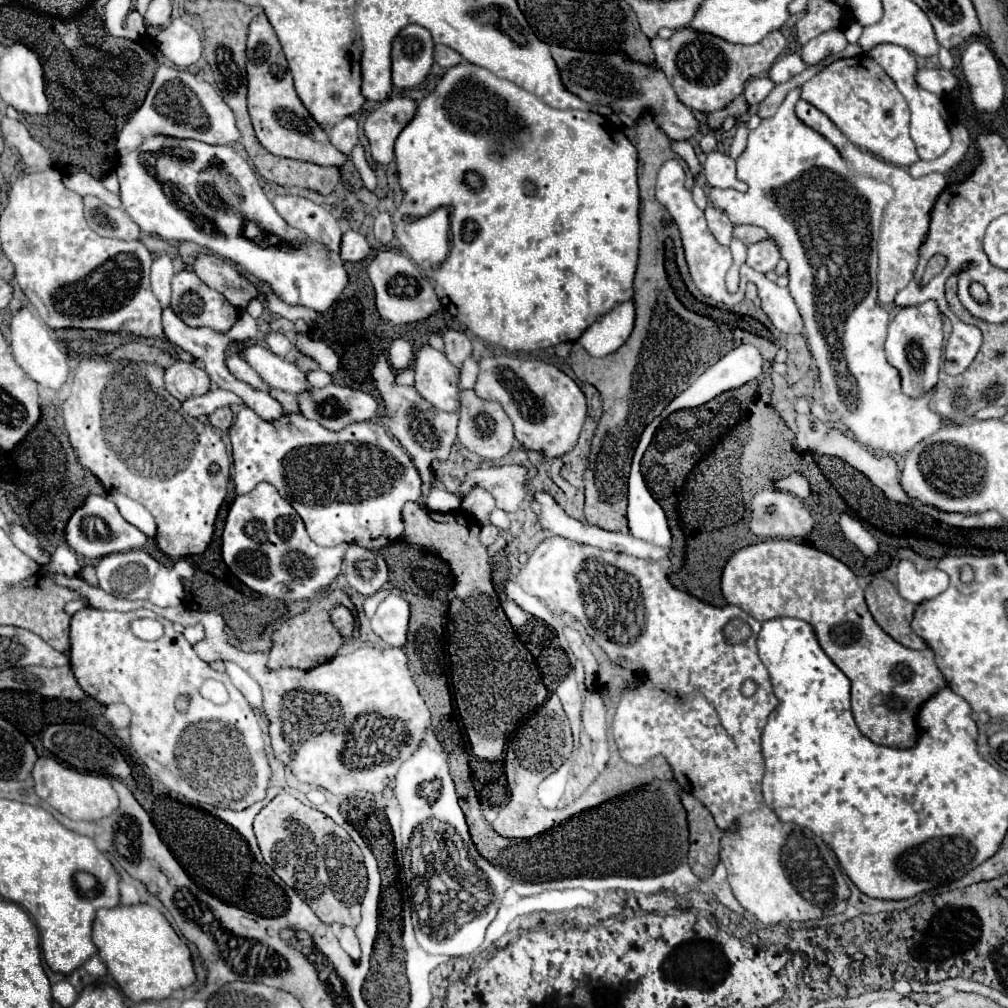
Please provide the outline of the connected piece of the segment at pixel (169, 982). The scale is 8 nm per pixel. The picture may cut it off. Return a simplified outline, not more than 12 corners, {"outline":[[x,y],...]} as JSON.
{"outline":[[140,903],[98,909],[92,941],[132,1001],[196,981],[190,949]]}

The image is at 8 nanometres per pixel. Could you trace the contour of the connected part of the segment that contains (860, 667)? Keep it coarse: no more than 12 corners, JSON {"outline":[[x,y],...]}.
{"outline":[[814,547],[736,551],[722,593],[758,621],[812,623],[878,745],[908,749],[946,687],[894,641],[856,575]]}

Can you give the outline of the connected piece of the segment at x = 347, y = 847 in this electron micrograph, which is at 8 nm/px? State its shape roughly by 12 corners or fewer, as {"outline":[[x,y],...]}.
{"outline":[[290,793],[256,817],[264,861],[324,923],[356,927],[360,847]]}

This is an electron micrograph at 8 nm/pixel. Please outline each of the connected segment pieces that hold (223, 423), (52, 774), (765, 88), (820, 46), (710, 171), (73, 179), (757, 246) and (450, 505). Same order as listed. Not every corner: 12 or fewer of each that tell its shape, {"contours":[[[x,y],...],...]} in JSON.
{"contours":[[[230,407],[216,409],[208,419],[220,431],[232,425]],[[54,757],[34,765],[36,795],[70,819],[120,805],[110,777]],[[754,77],[744,89],[756,107],[774,87],[770,77]],[[844,31],[820,33],[802,47],[802,59],[816,65],[844,51]],[[728,153],[706,155],[710,187],[734,187],[736,163]],[[86,172],[67,175],[64,184],[81,196],[100,197],[110,207],[120,207],[116,193]],[[772,241],[748,247],[746,263],[768,273],[778,263],[778,247]],[[432,487],[426,505],[438,513],[460,511],[460,499]]]}

